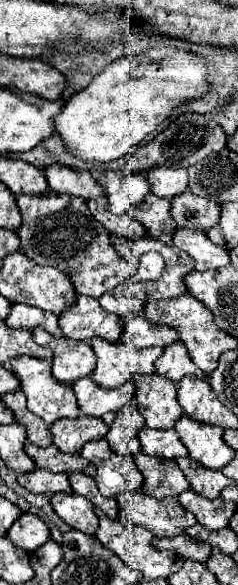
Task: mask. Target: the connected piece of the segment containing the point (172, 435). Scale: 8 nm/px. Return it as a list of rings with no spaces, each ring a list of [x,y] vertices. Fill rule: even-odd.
[[[144,427],[140,433],[140,445],[142,451],[154,457],[164,457],[164,459],[176,459],[186,455],[186,447],[180,443],[180,437],[176,435],[176,429],[160,431],[160,429],[150,429]]]

